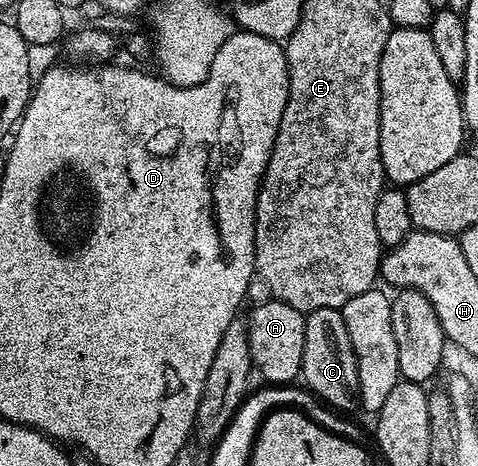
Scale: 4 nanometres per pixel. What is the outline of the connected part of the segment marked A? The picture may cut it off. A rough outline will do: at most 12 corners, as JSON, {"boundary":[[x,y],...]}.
{"boundary":[[273,298],[246,320],[251,365],[274,386],[299,379],[303,312]]}

